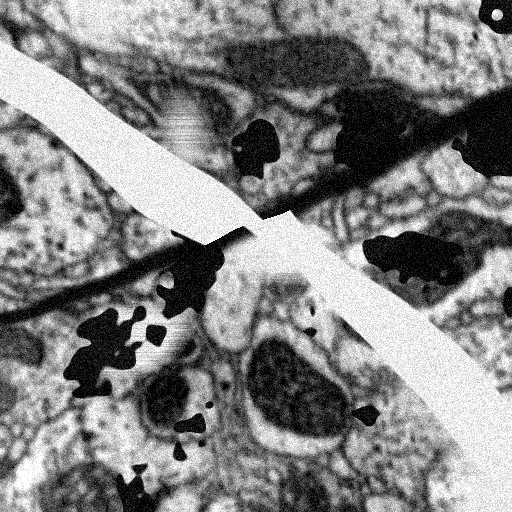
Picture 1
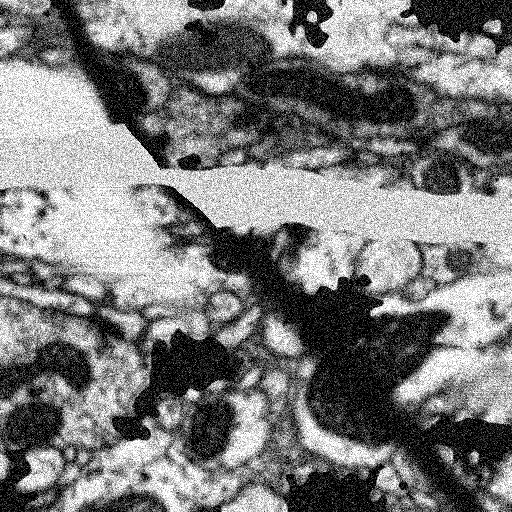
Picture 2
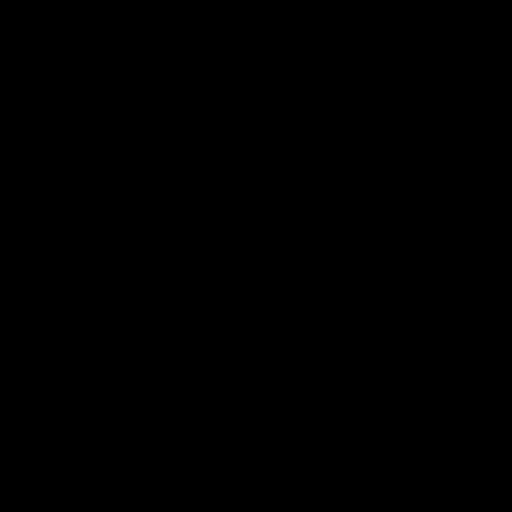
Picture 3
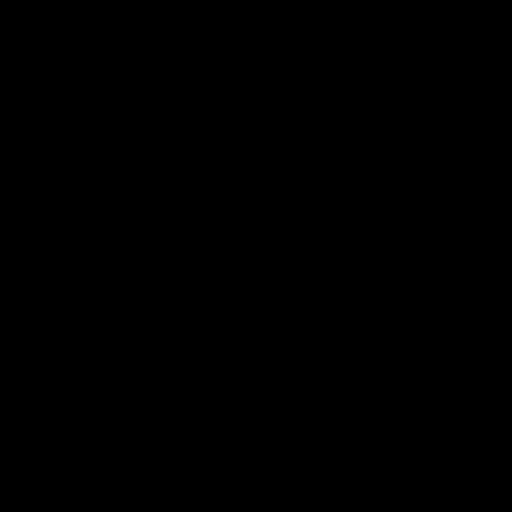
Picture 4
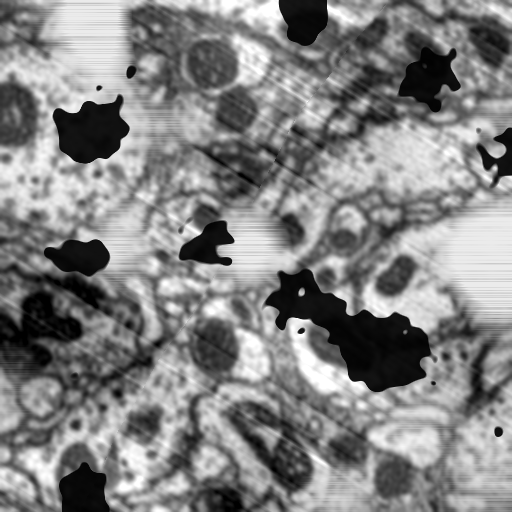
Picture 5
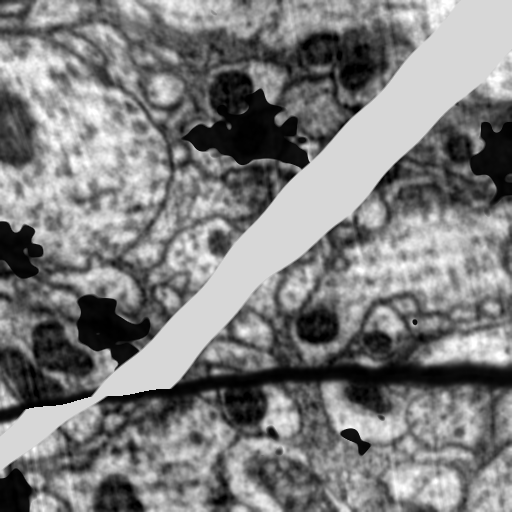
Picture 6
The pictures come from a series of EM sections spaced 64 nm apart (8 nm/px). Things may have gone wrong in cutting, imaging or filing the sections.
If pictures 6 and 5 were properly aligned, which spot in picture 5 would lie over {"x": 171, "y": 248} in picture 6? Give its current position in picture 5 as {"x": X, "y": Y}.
{"x": 154, "y": 219}

